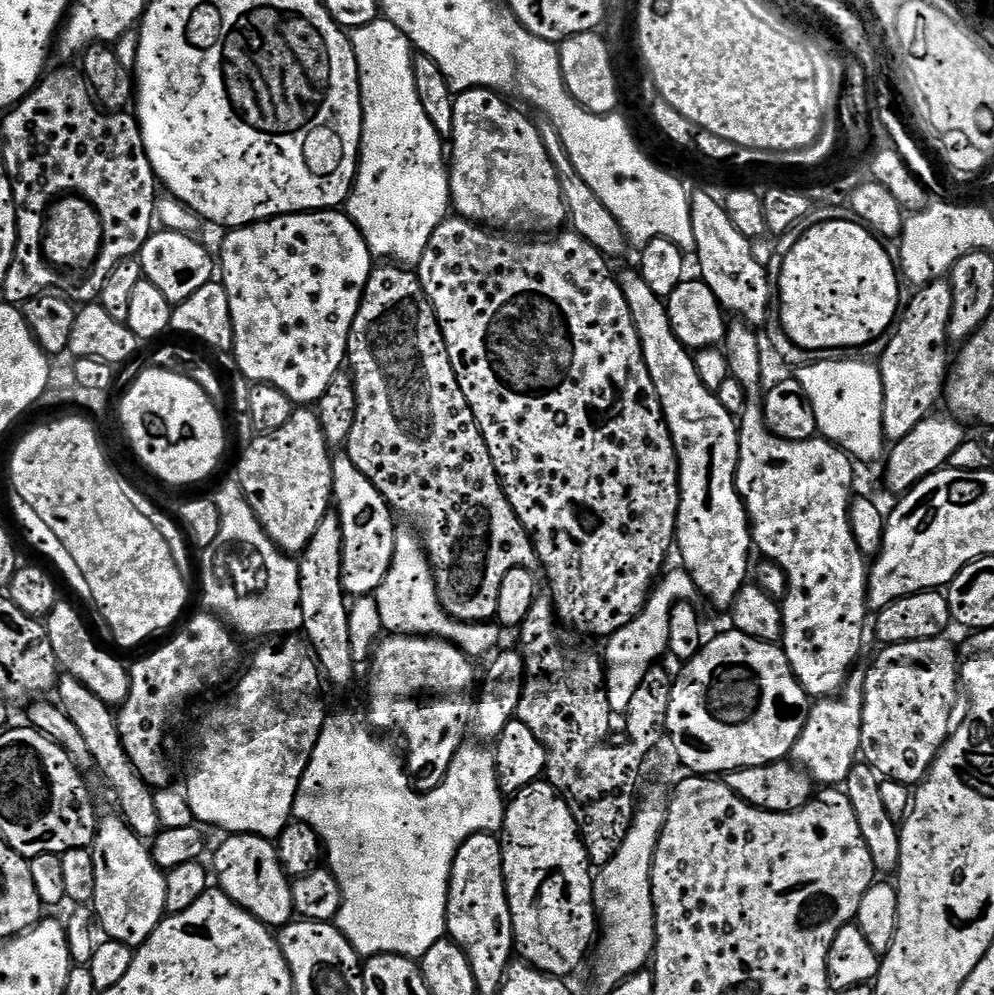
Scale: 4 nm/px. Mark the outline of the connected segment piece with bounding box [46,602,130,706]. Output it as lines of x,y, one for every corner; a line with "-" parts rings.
57,602
54,610
50,610
46,617
46,627
50,646
54,646
57,665
67,675
82,682
82,686
86,686
90,694
98,694
98,698
102,698
106,705
122,706
126,702
130,690
129,669
126,664
124,668
123,662
115,660
106,649
96,645
95,638
88,633
88,628
74,605

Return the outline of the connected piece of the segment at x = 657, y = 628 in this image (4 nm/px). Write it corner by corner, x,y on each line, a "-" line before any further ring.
680,570
662,584
649,595
642,611
626,627
607,637
608,649
602,652
602,659
606,665
604,688
608,691
608,706
613,713
624,714
628,710
647,672
659,661
656,659
660,655
664,656
668,652
672,608
680,601
691,601
697,595
694,582

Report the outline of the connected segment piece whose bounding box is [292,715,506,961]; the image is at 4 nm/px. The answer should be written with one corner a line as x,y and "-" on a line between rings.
329,715
324,721
318,742
314,746
314,754
302,774
302,782
298,786
296,801
292,807
295,819
308,824
318,834
323,851
328,854
327,867
331,868
336,876
340,887
340,913
334,921
337,928
347,940
352,943
354,950
361,958
377,956
378,954
394,954
395,956
406,956
409,960
419,961
434,946
434,942
445,939
448,931
448,883
454,866
454,858
466,842
479,832
499,833
504,826
504,810
506,797
500,790
498,774
496,773
496,753
491,747
481,746
476,742
465,742
458,750
454,762
450,762
450,770
443,782
434,790
421,792
415,787
408,785
409,773
406,771
405,761
381,738
371,727
363,723
355,724
348,716

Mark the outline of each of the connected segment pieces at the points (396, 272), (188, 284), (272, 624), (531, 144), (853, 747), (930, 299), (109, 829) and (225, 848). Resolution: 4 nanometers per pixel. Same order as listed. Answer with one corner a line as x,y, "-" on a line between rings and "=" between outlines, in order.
384,262
373,267
372,276
364,287
364,297
360,303
356,321
350,330
346,364
350,369
357,400
353,429
350,430
346,443
350,460
373,483
393,513
400,515
401,512
406,519
413,520
408,522
415,525
423,539
424,550
428,553
428,560
435,569
440,605
444,607
446,614
467,624
487,624
495,621
498,610
498,590
502,588
502,578
506,578
510,570
520,568
520,560
524,560
524,568
528,569
528,560
532,560
532,553
536,551
536,547
532,545
531,535
522,526
518,514
514,514
514,506
510,506
504,488
500,485
500,479
494,470
494,462
490,458
490,450
486,450
486,438
482,438
482,430
466,402
466,394
462,394
462,386
458,386
458,378
454,374
454,366
446,350
446,342
438,326
438,318
422,290
422,282
415,271
395,262
=
156,230
144,243
138,257
143,279
154,282
158,291
174,306
186,302
190,294
202,290
202,286
214,280
213,253
211,256
196,239
187,232
=
232,478
226,481
214,493
214,499
220,515
218,538
214,538
214,542
210,542
210,546
203,549
201,556
204,557
200,560
200,592
204,595
205,606
208,607
205,609
227,622
233,633
241,637
283,638
299,633
304,627
300,605
299,563
289,553
280,551
280,547
268,537
250,502
246,502
239,479
=
471,88
459,93
454,99
448,173
452,191
451,207
455,215
481,226
495,226
500,230
517,228
520,232
544,232
540,234
559,233
568,224
568,207
554,162
550,162
546,146
542,146
536,124
528,121
518,109
511,108
500,96
503,95
499,91
490,88
=
863,667
848,673
848,681
835,696
820,698
809,707
808,721
794,746
791,759
820,786
844,786
861,755
862,714
864,713
=
944,278
936,280
921,287
916,294
909,304
907,301
894,331
887,337
889,340
884,353
878,359
880,377
884,383
884,435
892,442
906,438
918,426
918,422
933,415
932,407
939,396
941,399
950,372
948,327
954,306
951,283
=
119,814
99,817
90,851
94,858
91,907
99,931
135,950
147,942
166,915
166,875
152,860
149,845
129,830
=
229,835
216,848
216,857
210,863
219,891
224,892
242,910
273,930
279,930
294,919
292,880
279,860
277,845
261,836

